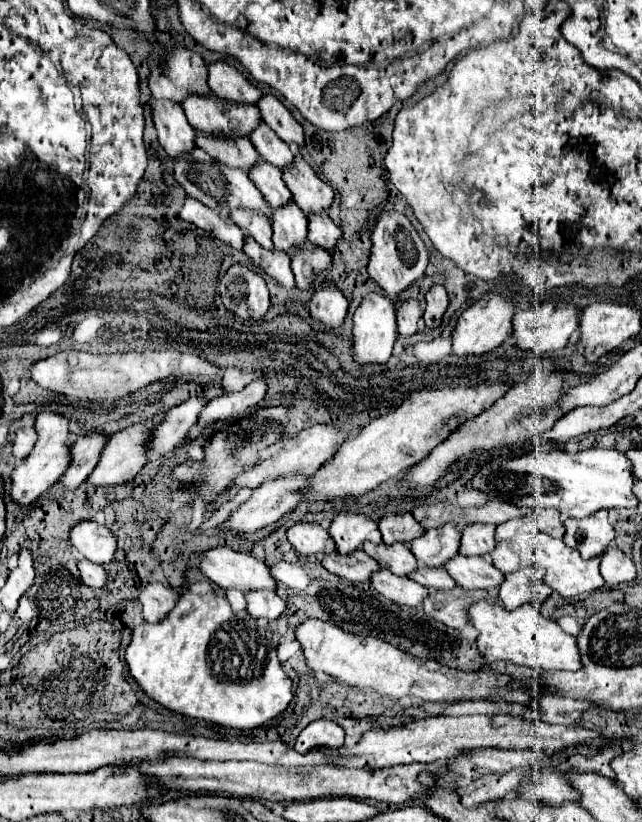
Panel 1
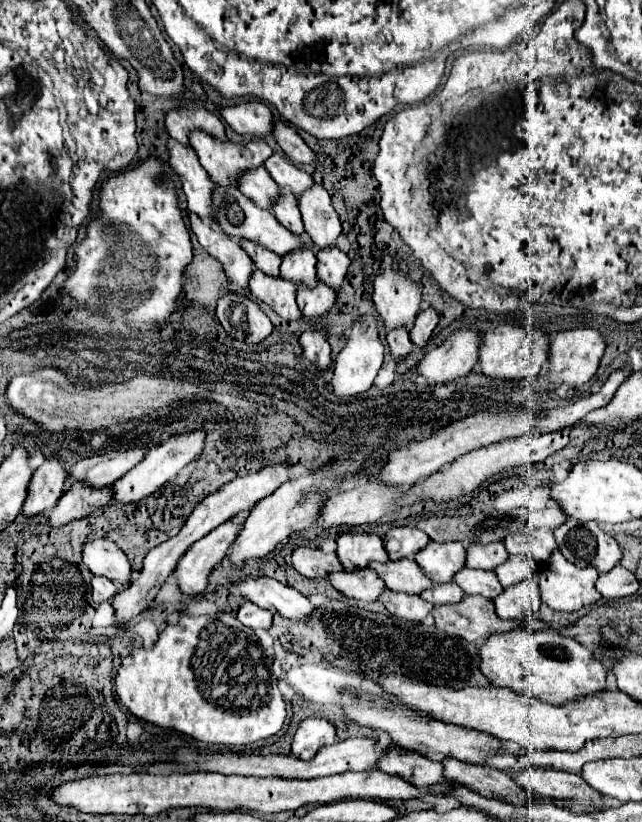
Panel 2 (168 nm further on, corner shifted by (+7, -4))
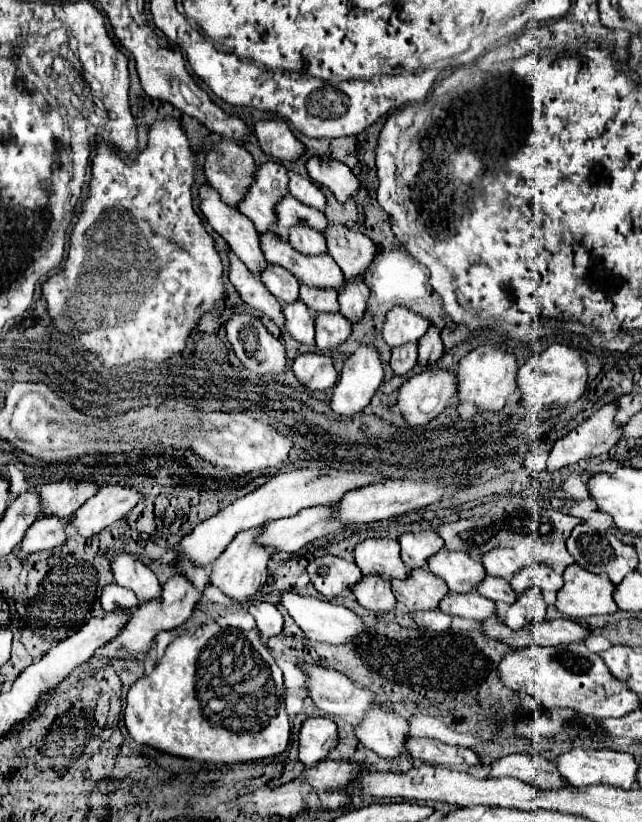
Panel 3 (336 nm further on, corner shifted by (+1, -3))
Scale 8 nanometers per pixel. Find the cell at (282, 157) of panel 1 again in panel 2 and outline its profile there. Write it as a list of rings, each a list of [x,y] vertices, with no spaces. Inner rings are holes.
[[[273,153],[267,161],[265,161],[265,169],[269,171],[269,175],[273,177],[273,181],[281,187],[287,189],[295,195],[299,195],[303,189],[313,185],[311,175],[307,175],[305,171],[301,171],[299,167],[295,167],[291,161],[287,161],[281,153]]]

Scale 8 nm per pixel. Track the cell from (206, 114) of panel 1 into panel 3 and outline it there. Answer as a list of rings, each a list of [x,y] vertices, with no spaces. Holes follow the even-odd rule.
[[[267,162],[257,168],[253,188],[249,188],[245,200],[239,204],[239,210],[255,224],[257,232],[279,234],[275,226],[277,224],[275,208],[289,192],[287,182],[289,182],[287,170],[279,162]]]

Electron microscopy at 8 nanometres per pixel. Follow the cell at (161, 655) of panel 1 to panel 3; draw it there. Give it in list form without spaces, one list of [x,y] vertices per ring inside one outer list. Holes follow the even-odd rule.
[[[209,622],[205,626],[201,626],[193,636],[177,636],[165,650],[165,656],[159,660],[159,664],[155,666],[155,670],[149,676],[143,676],[137,684],[131,686],[129,694],[127,694],[127,708],[125,708],[125,728],[131,734],[131,738],[137,744],[143,746],[151,746],[159,752],[177,756],[177,758],[187,758],[187,760],[197,760],[197,762],[205,762],[205,764],[235,764],[235,762],[257,762],[257,760],[265,760],[265,758],[273,758],[279,756],[287,750],[289,746],[289,734],[291,734],[291,726],[285,714],[285,688],[283,688],[283,674],[281,668],[277,666],[277,662],[273,660],[269,648],[261,642],[259,632],[251,630],[247,632],[247,636],[241,636],[237,630],[235,632],[225,632],[219,624]]]

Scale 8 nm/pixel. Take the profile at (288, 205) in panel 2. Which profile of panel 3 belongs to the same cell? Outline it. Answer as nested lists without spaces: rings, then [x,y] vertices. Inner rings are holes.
[[[291,228],[289,244],[301,254],[327,254],[327,242],[321,232],[313,232],[313,228]]]

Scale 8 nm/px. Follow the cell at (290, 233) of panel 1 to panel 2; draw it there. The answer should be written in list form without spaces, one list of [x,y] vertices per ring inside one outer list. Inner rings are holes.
[[[303,245],[301,249],[295,249],[295,253],[287,253],[281,257],[281,275],[289,281],[295,283],[315,283],[317,273],[315,273],[315,253],[311,251],[309,245]]]

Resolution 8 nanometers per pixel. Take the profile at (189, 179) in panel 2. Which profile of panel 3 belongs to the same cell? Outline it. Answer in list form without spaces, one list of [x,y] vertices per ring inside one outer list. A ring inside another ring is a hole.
[[[203,186],[199,190],[201,196],[201,212],[205,214],[211,228],[225,238],[229,248],[239,256],[239,260],[253,272],[255,276],[261,276],[261,272],[267,268],[265,254],[259,244],[259,234],[253,228],[253,222],[229,208],[221,196],[217,196],[217,190],[213,186]]]

